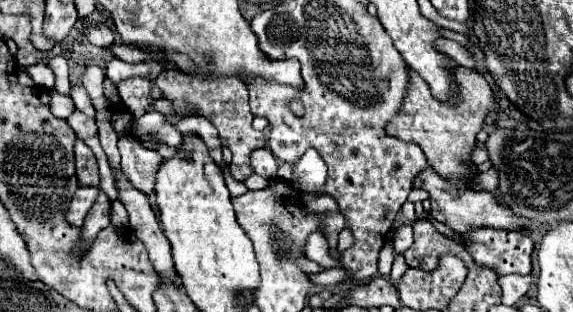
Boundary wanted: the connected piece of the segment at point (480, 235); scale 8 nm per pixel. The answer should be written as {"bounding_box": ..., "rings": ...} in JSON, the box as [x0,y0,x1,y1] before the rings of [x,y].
{"bounding_box":[460,227,534,275],"rings":[[[476,227],[472,231],[460,233],[462,237],[462,245],[466,247],[466,251],[470,253],[470,257],[474,259],[476,265],[480,267],[488,267],[492,271],[496,271],[498,275],[508,275],[508,273],[520,273],[526,275],[532,271],[532,263],[530,263],[530,255],[534,249],[534,241],[518,231],[504,231],[504,229],[490,229],[490,227]]]}

